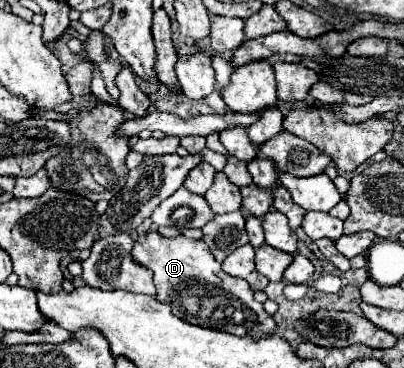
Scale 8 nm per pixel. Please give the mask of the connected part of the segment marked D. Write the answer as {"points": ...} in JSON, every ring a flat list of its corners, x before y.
{"points":[[147,231,133,243,131,259,153,271,157,287,155,299,167,303,171,313,179,315,179,319,191,325,211,327,233,335,249,335,255,339,273,333,275,321,263,311,263,305,253,299,247,281,223,273,221,263,209,253,209,247,203,241,193,241,183,235,163,237,157,231]]}

